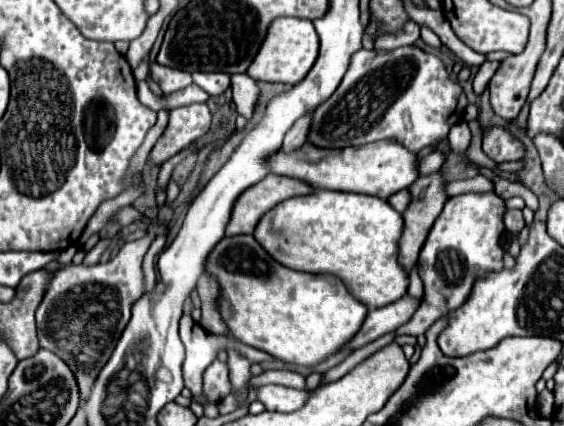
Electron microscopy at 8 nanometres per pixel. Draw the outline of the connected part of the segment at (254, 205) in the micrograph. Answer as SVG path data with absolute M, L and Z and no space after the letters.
M269 175L263 177L257 185L245 189L241 197L237 197L237 205L233 205L233 217L229 219L229 225L225 227L227 237L253 233L259 219L277 203L295 197L295 195L307 195L313 187L299 179L281 177L281 175Z

